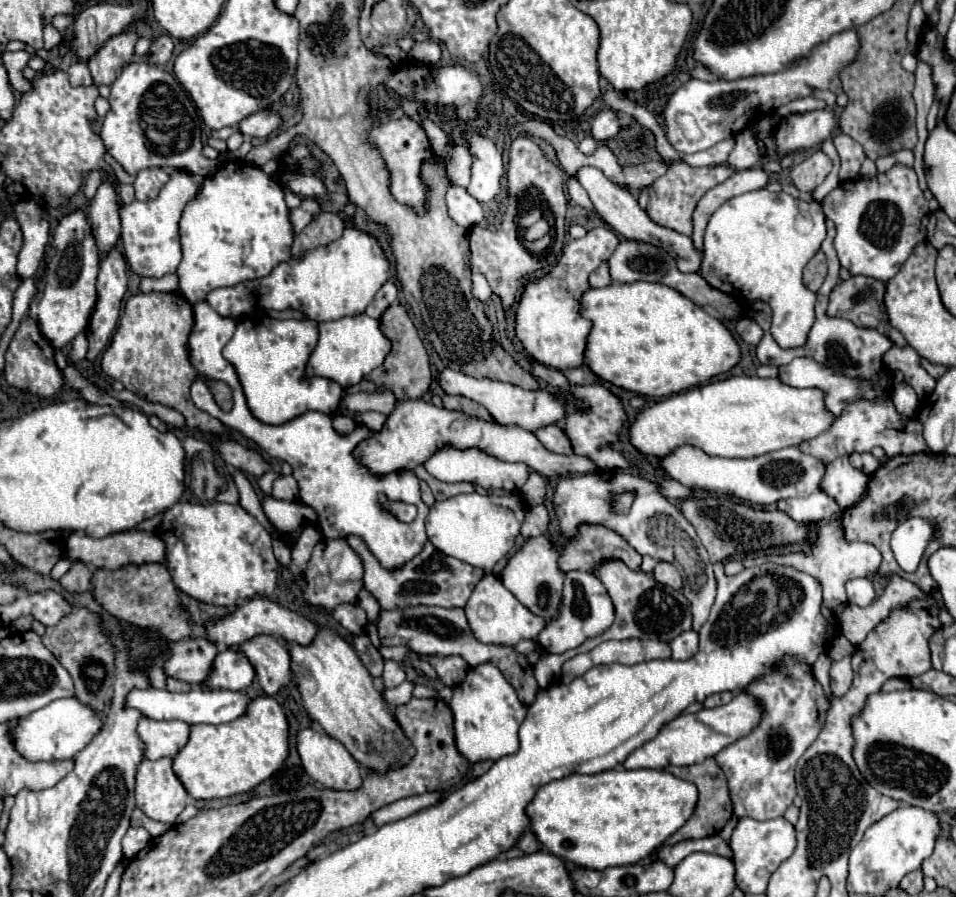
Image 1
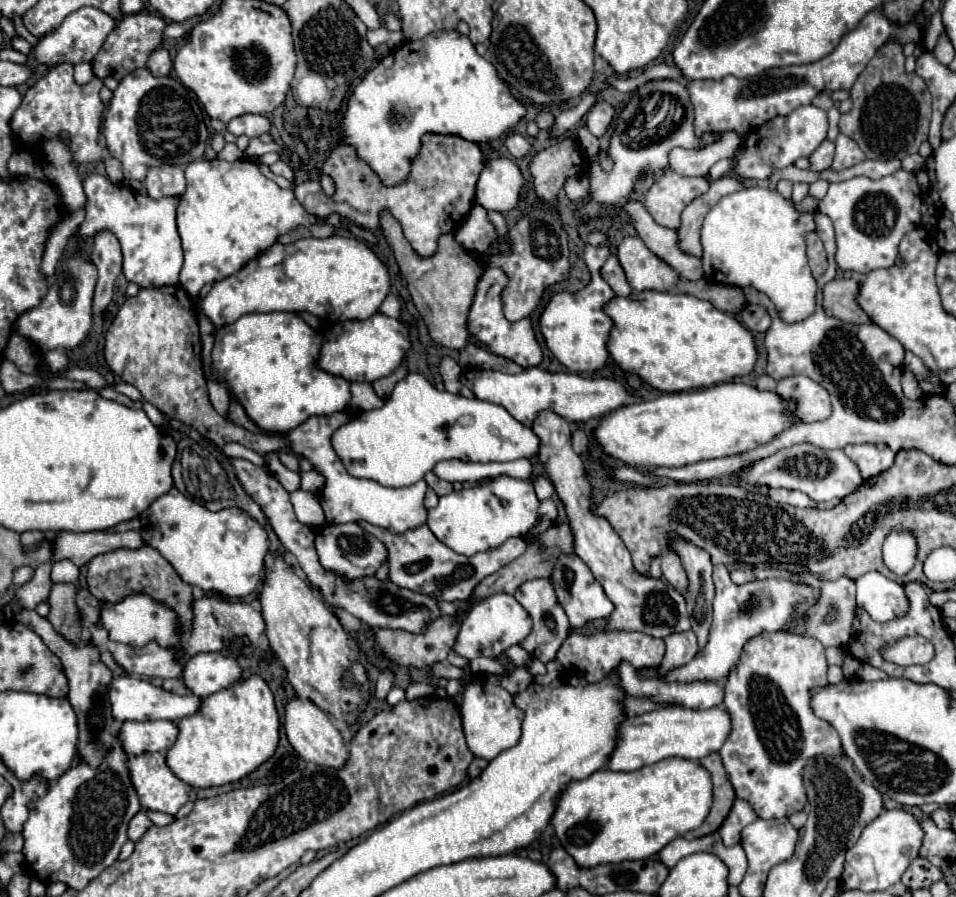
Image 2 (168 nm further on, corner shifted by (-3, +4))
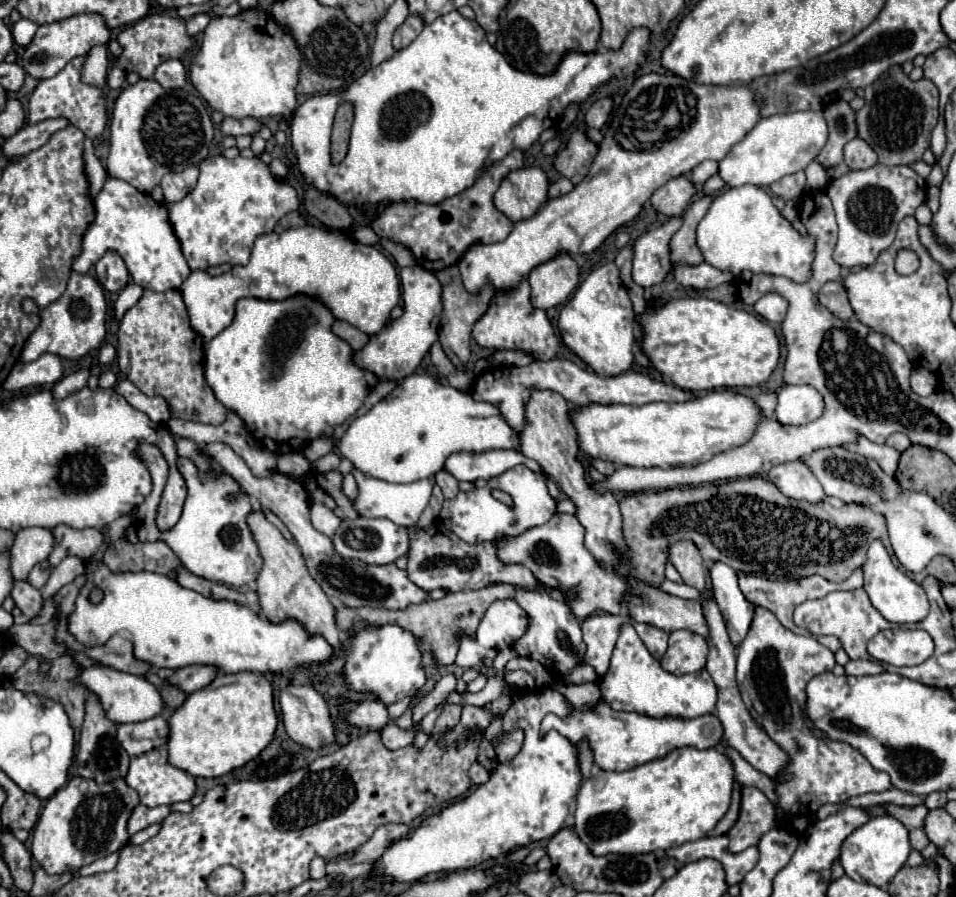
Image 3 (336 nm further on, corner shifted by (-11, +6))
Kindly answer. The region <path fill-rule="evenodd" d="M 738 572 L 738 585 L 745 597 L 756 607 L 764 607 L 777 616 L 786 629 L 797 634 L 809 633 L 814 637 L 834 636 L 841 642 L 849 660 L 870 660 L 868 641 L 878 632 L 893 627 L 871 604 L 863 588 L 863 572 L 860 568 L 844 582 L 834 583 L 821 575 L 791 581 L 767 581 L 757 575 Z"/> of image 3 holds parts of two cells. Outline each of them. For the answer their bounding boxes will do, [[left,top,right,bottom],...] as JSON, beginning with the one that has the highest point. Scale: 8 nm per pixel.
[[738,568,863,634],[794,588,893,660]]

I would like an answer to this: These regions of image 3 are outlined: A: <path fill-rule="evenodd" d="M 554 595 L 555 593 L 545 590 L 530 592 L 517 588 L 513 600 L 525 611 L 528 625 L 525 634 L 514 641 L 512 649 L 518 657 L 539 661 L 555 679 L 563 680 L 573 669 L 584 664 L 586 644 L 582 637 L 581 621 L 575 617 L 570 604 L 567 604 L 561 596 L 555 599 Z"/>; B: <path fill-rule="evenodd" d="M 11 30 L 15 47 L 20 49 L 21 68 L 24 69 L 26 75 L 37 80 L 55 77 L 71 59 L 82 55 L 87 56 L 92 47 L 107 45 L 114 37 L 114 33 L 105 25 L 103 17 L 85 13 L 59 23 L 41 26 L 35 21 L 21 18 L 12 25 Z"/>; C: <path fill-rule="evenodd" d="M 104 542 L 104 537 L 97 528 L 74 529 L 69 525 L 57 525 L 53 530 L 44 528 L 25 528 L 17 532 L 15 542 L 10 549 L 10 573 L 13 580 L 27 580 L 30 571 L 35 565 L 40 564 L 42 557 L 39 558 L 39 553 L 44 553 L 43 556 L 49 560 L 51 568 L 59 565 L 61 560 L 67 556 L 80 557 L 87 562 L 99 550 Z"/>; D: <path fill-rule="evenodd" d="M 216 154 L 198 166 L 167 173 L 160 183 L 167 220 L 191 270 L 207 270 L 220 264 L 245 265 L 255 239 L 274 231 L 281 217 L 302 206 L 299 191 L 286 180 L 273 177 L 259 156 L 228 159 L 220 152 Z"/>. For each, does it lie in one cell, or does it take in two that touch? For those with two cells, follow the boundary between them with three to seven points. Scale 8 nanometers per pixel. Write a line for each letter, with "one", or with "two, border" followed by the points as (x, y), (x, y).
A: one
B: two, border (39, 26), (35, 31), (35, 35), (20, 49)
C: two, border (51, 530), (53, 546), (50, 552), (45, 555)
D: two, border (198, 166), (199, 174), (196, 183), (186, 195), (174, 202), (165, 203)

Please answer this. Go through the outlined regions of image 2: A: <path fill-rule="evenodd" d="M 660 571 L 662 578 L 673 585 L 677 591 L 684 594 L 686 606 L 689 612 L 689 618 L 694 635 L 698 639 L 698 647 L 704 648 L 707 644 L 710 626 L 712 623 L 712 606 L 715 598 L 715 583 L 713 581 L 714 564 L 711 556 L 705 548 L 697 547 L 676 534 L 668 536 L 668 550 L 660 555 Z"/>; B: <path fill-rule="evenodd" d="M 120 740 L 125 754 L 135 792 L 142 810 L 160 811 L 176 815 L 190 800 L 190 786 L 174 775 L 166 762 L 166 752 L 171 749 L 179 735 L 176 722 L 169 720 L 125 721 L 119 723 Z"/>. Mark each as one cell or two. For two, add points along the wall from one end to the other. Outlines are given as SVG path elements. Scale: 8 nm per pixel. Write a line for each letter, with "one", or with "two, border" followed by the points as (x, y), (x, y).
A: two, border (668, 550), (672, 550), (678, 557), (687, 577), (687, 586), (684, 594)
B: two, border (165, 754), (159, 751), (148, 751), (128, 756)

